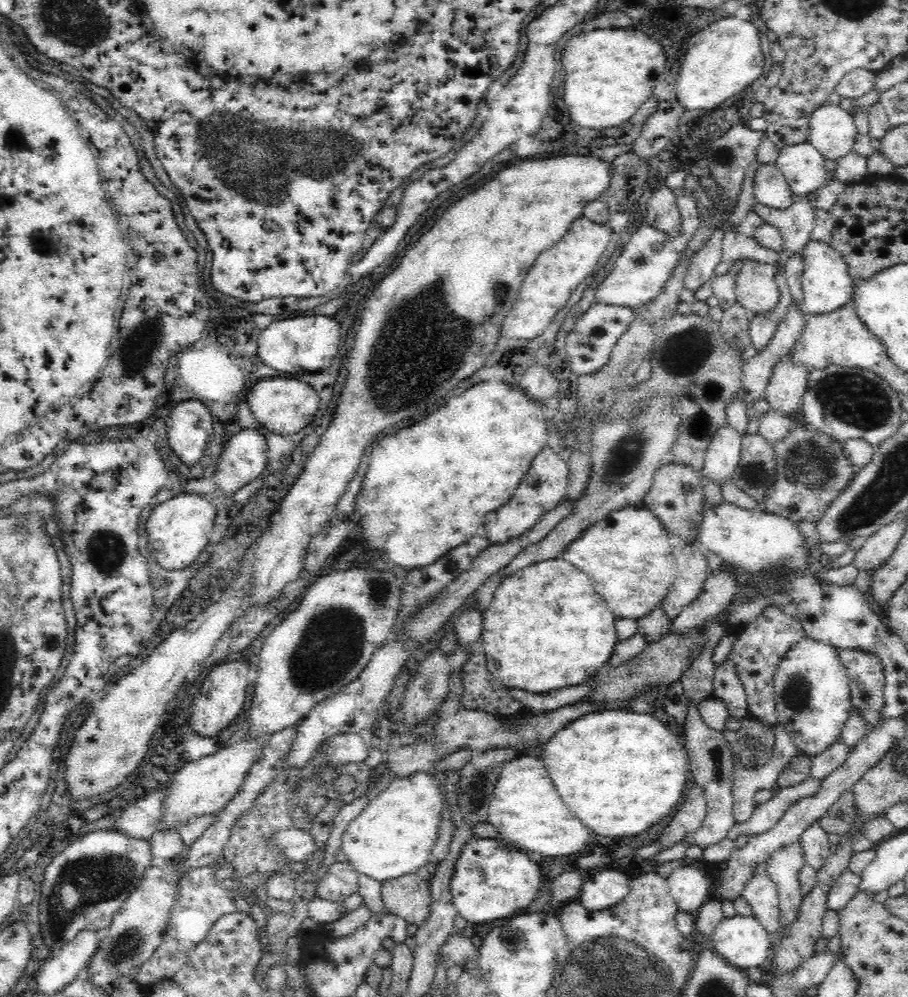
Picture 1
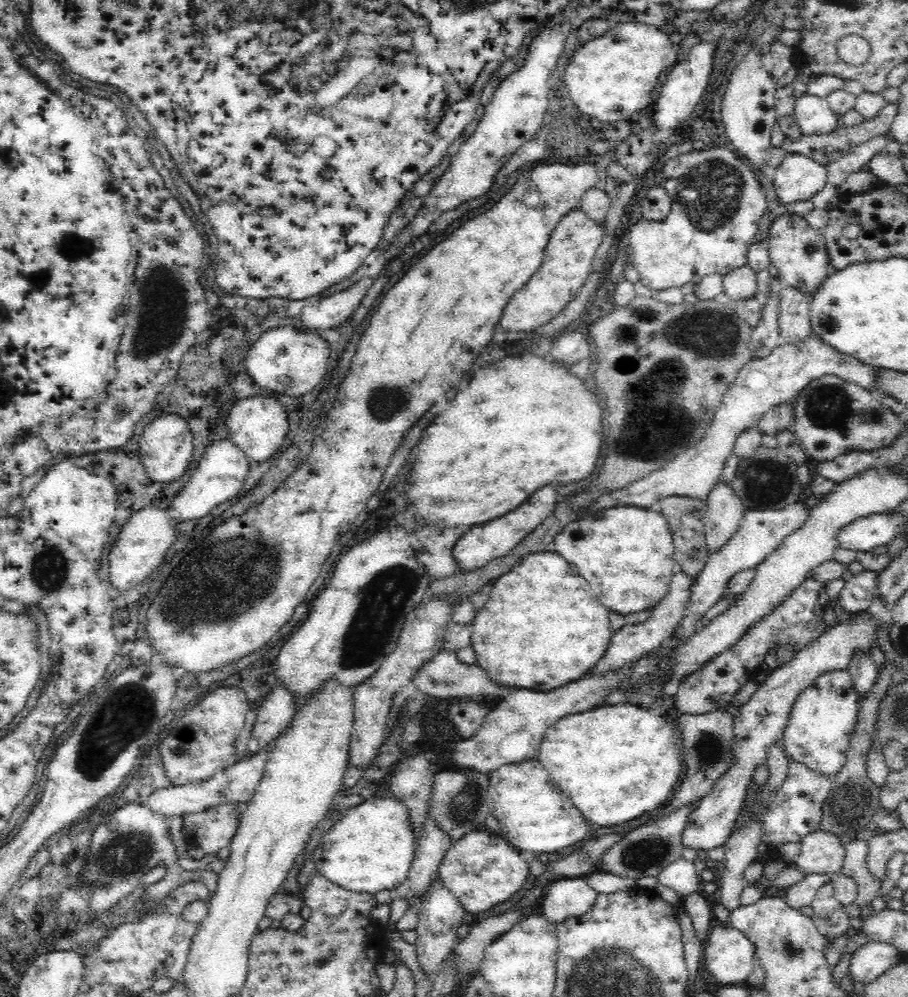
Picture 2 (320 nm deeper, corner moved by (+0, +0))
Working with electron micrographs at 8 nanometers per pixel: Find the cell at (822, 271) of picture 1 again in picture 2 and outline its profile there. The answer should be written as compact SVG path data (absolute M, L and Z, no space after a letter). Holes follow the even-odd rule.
M786 212L771 222L768 230L770 262L777 268L777 274L784 284L812 297L835 270L830 264L828 247L822 231L813 229L808 222L794 212Z

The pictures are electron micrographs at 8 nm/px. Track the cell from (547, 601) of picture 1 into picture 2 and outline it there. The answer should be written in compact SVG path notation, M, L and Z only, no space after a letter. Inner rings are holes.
M555 551L530 554L530 556L526 556L524 560L520 560L520 562L516 564L516 568L512 568L508 574L504 574L502 578L497 578L492 587L492 594L490 594L485 605L477 612L471 625L471 647L476 653L475 662L480 668L484 669L484 672L490 677L491 682L501 687L507 686L514 689L530 689L534 692L548 692L554 690L554 688L564 686L564 684L568 684L568 682L574 682L584 677L584 674L588 674L590 668L600 661L600 657L604 656L613 635L613 630L610 624L608 624L608 610L600 604L600 600L596 598L596 592L592 590L592 586L578 574L576 566L568 564L568 562L564 560L564 557Z

